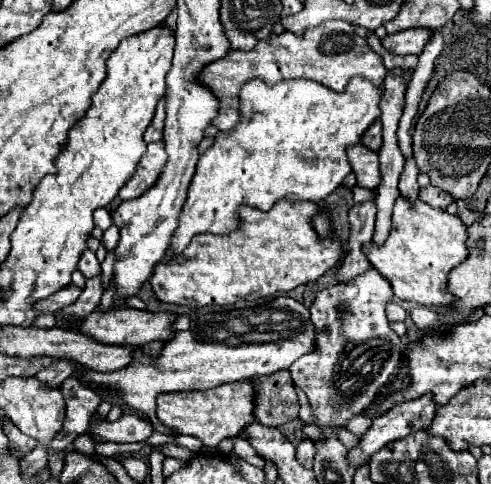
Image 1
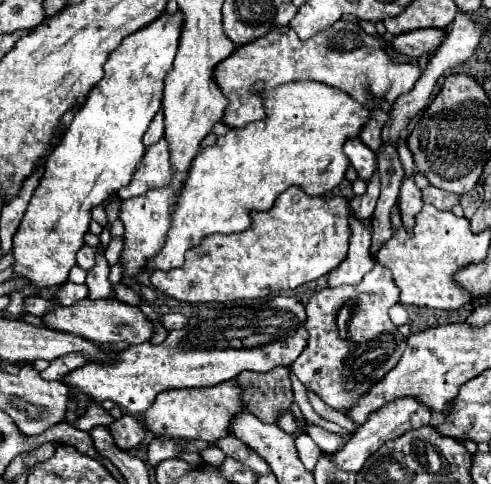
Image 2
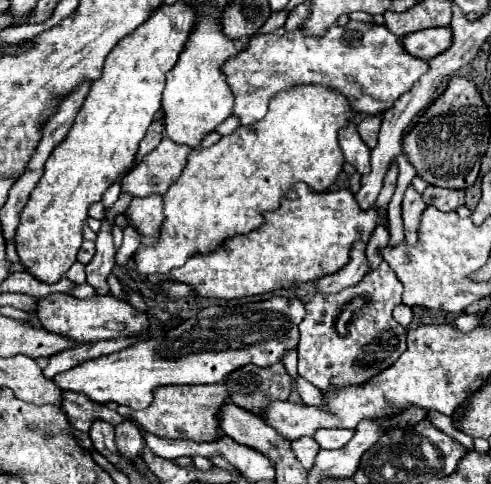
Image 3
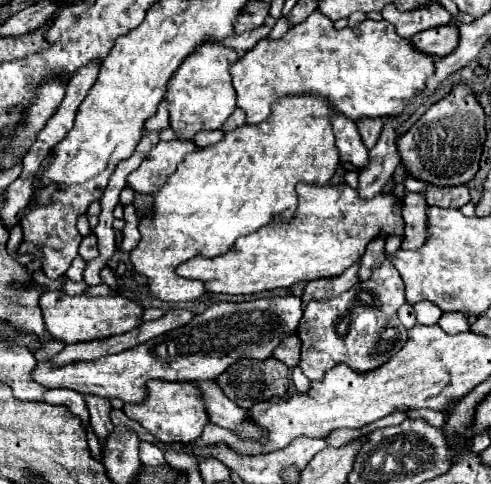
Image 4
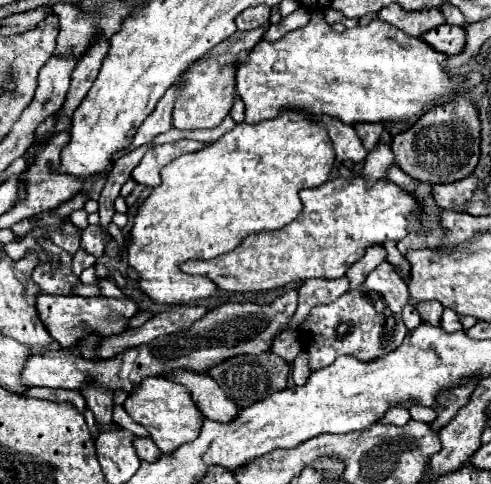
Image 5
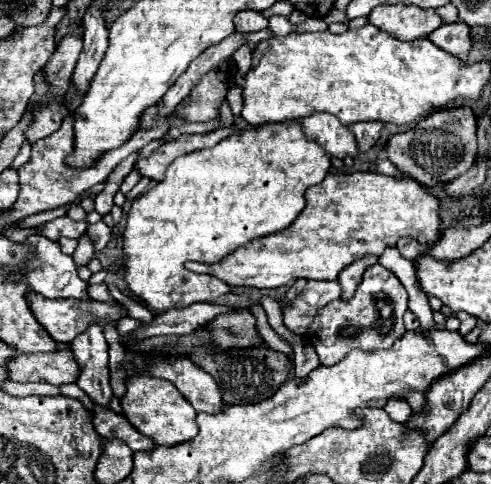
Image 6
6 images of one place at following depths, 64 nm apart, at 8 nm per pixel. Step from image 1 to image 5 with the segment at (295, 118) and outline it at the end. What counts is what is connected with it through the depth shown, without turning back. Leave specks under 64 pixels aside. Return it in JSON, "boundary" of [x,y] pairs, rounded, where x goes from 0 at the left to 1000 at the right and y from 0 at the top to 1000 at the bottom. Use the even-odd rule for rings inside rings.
{"boundary":[[[574,231],[558,248],[530,256],[485,256],[477,269],[456,277],[432,302],[403,314],[358,326],[330,351],[330,380],[318,384],[305,405],[281,426],[265,500],[261,541],[281,562],[281,595],[314,628],[387,628],[407,616],[428,616],[448,599],[420,570],[383,570],[367,562],[367,545],[379,537],[440,533],[477,517],[509,483],[538,475],[562,475],[591,463],[615,434],[611,393],[652,384],[668,372],[680,339],[680,314],[668,298],[660,264],[631,252],[631,240],[611,231]]]}

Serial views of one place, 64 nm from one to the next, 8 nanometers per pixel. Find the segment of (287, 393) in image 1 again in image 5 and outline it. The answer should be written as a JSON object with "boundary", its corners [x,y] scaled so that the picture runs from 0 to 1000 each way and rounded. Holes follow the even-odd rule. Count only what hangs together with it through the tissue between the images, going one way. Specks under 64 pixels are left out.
{"boundary":[[[534,727],[530,736],[473,736],[424,764],[424,773],[444,789],[444,798],[460,810],[460,818],[485,839],[501,843],[505,835],[517,835],[525,826],[546,822],[554,810],[566,810],[582,798],[587,773],[591,773],[591,752],[570,740],[558,727]]]}

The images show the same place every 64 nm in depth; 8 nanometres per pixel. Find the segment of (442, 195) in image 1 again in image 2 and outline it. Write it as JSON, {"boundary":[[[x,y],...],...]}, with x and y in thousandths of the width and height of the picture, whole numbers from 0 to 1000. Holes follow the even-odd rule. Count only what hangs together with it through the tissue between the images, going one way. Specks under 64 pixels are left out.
{"boundary":[[[868,384],[859,393],[859,413],[864,413],[864,421],[888,426],[892,434],[921,434],[937,417],[937,405],[908,401],[904,393],[892,393],[884,384]]]}

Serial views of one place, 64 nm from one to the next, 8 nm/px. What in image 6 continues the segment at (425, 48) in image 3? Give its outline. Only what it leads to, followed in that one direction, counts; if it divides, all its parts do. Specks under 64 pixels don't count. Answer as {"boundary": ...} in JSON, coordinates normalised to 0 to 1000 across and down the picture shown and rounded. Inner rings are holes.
{"boundary":[[[921,45],[921,50],[900,50],[872,74],[892,99],[933,116],[949,120],[953,107],[961,103],[961,79],[957,79],[957,58],[945,45]]]}

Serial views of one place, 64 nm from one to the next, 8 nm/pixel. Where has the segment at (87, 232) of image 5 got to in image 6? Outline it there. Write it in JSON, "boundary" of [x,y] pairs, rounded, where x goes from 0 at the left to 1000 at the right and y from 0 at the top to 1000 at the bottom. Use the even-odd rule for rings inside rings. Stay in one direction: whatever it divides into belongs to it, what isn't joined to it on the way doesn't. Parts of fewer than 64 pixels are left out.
{"boundary":[[[204,455],[204,459],[196,459],[196,463],[179,463],[175,479],[179,479],[179,488],[187,492],[191,512],[196,512],[196,517],[208,517],[208,512],[220,504],[220,496],[224,496],[224,479],[228,479],[228,475],[224,475],[220,463],[212,463],[212,459]]]}

